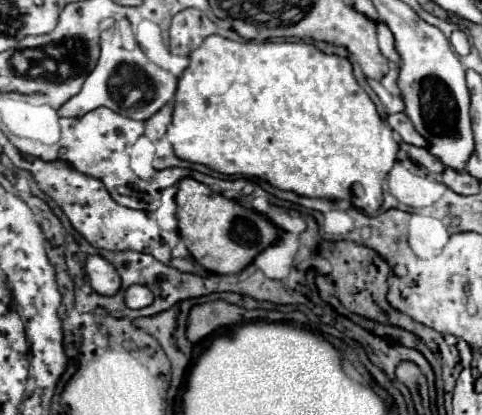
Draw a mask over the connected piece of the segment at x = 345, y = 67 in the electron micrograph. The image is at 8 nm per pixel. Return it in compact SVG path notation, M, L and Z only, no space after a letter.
M209 36L205 42L189 54L189 66L185 68L183 76L179 78L177 94L175 94L175 108L173 108L173 128L177 136L175 154L181 160L205 164L211 170L217 170L227 176L249 176L249 178L265 178L271 186L277 186L279 190L289 190L299 196L309 198L335 198L335 200L349 200L355 208L363 210L365 214L373 216L383 202L383 180L387 172L393 168L399 152L399 144L393 138L393 132L387 124L383 124L381 116L377 114L375 104L367 96L367 92L357 84L349 60L327 56L319 52L313 44L305 42L289 42L281 40L270 40L261 42L233 42L221 36Z

